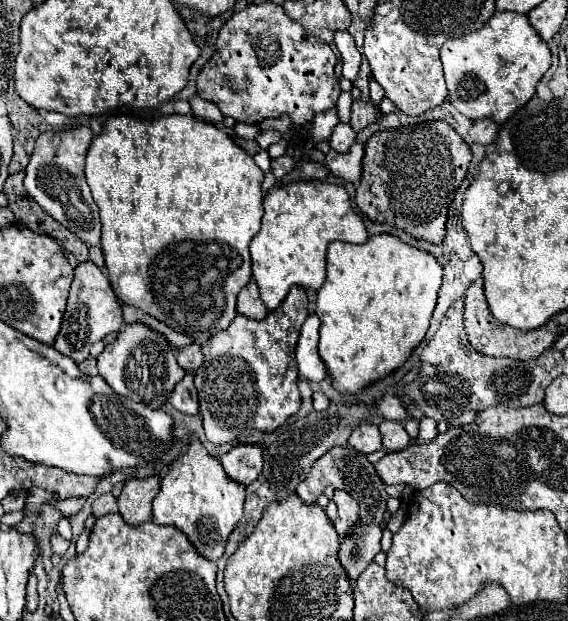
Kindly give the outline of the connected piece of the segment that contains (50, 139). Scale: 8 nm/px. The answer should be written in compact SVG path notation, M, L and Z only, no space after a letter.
M77 127L69 131L45 131L41 137L37 137L31 161L25 169L25 189L53 219L73 231L81 241L99 245L99 207L95 205L91 189L85 183L83 175L85 153L91 139L93 131L89 127Z

